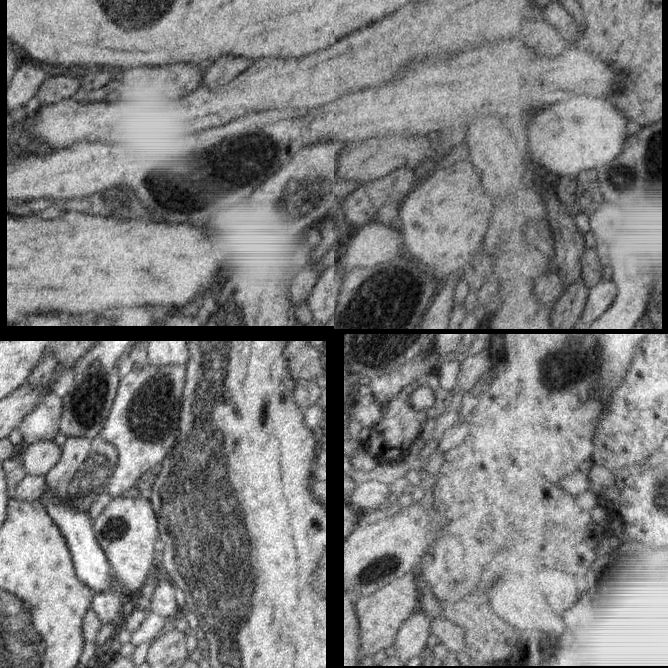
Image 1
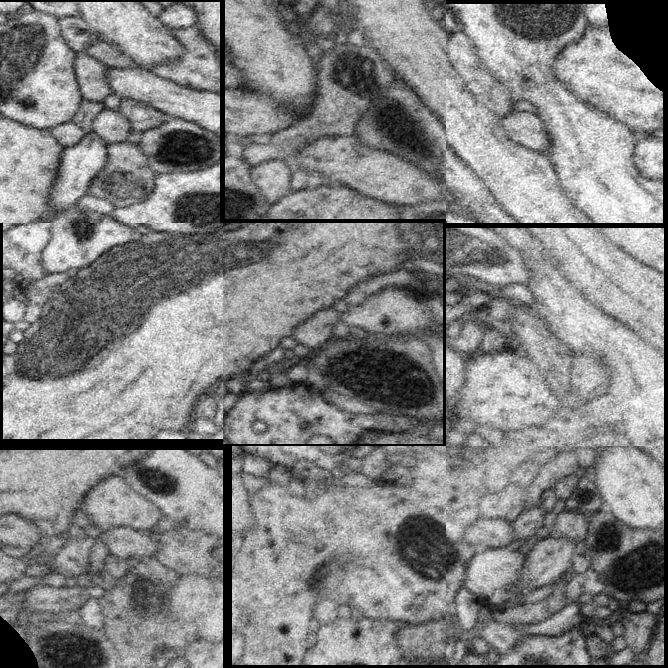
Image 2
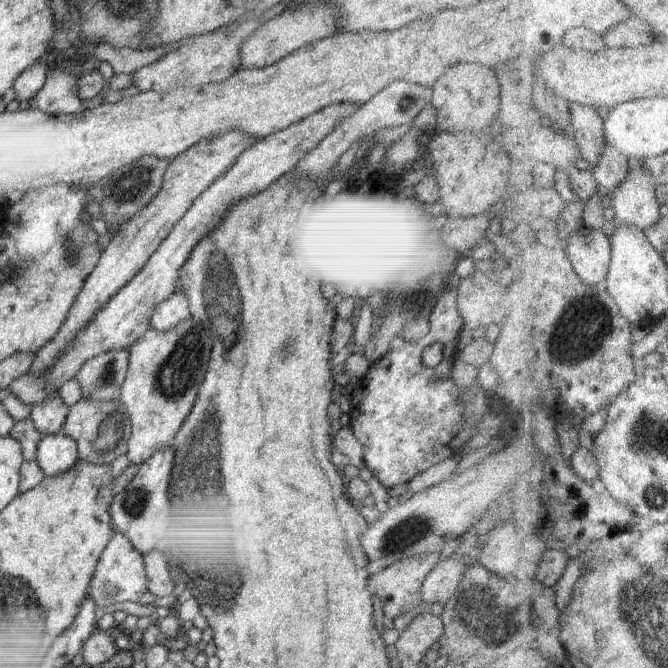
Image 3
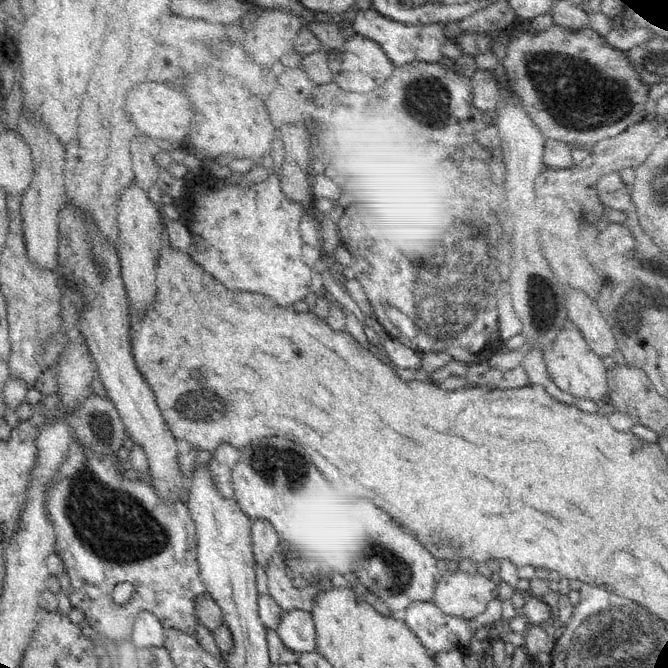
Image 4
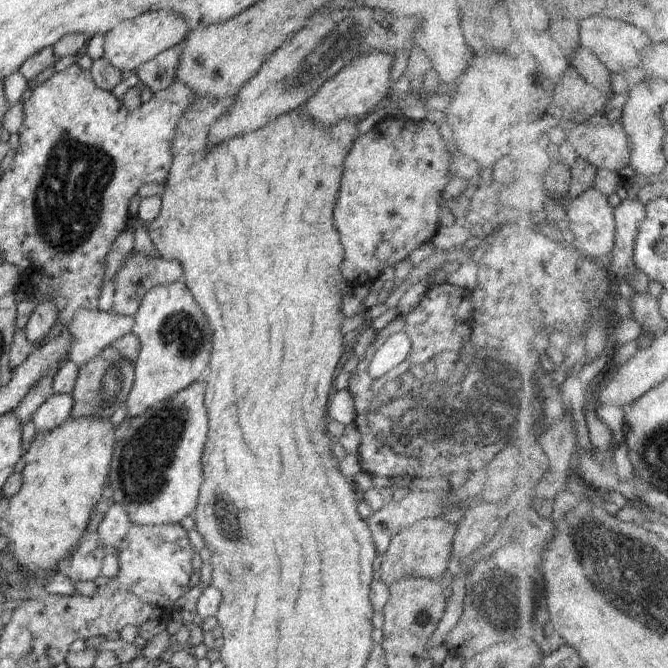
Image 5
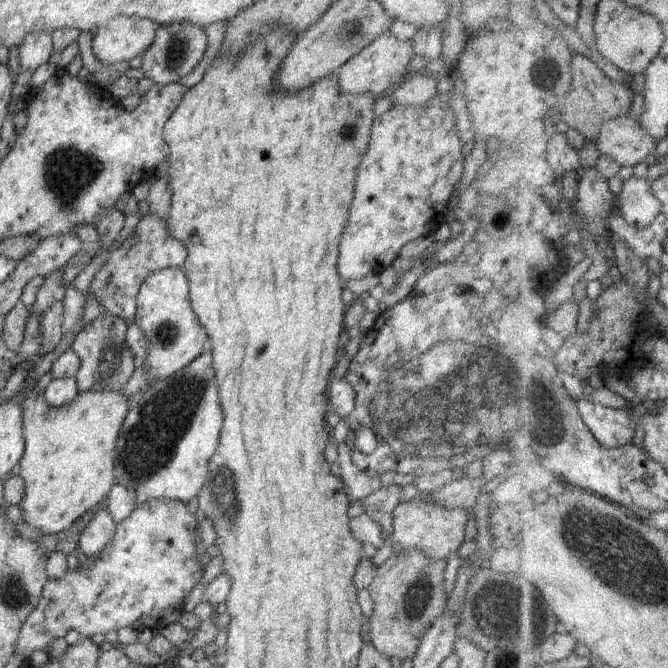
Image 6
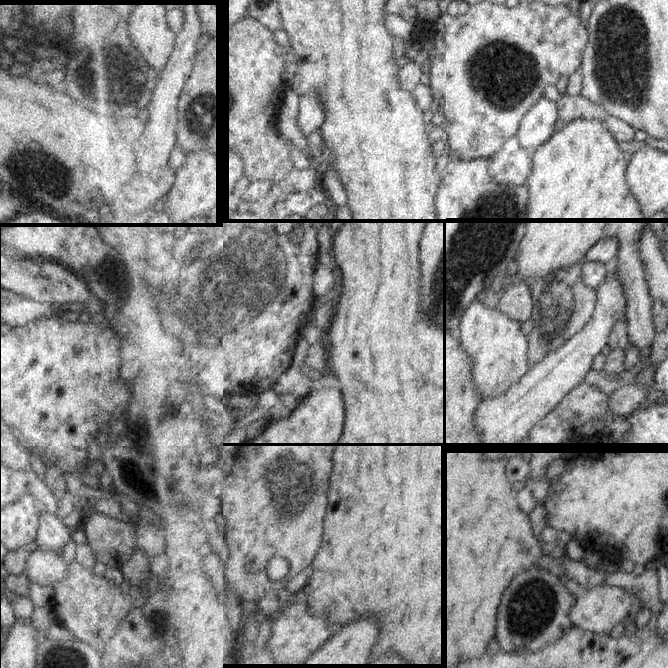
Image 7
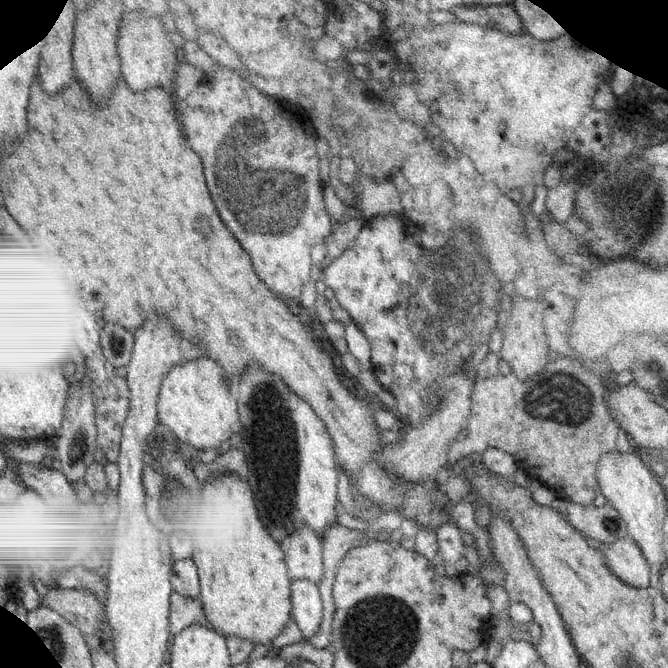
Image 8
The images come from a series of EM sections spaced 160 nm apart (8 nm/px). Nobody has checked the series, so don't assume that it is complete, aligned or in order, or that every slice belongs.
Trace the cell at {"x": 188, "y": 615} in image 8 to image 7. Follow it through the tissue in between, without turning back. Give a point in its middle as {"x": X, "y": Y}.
{"x": 661, "y": 283}

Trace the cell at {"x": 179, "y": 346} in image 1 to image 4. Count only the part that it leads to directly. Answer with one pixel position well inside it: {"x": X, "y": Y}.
{"x": 224, "y": 460}

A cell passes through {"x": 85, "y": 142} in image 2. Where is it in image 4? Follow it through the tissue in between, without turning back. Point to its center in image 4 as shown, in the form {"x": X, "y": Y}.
{"x": 297, "y": 630}

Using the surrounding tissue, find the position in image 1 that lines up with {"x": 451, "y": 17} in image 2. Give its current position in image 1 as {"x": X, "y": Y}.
{"x": 111, "y": 71}

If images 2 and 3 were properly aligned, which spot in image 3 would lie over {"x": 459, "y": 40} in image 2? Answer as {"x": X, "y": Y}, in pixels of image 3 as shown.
{"x": 128, "y": 82}

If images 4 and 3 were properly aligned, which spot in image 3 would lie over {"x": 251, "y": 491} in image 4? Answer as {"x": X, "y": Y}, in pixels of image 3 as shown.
{"x": 157, "y": 329}

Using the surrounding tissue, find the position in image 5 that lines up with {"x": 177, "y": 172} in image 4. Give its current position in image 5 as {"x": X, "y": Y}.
{"x": 410, "y": 121}

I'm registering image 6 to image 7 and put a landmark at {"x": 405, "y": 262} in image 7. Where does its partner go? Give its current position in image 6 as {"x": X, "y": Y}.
{"x": 251, "y": 392}

